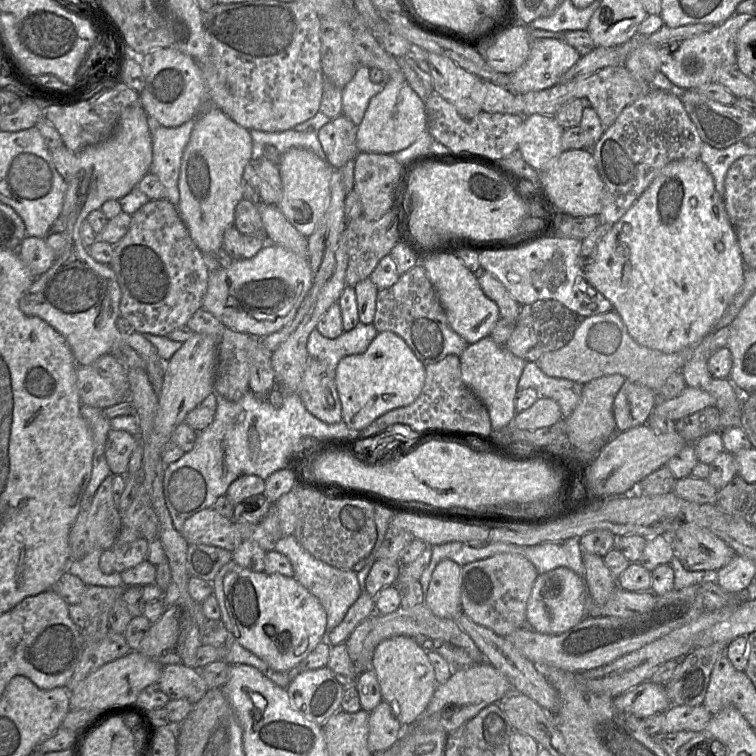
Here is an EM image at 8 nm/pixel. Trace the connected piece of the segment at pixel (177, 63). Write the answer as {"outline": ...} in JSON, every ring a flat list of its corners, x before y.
{"outline":[[175,48,153,49,141,63,145,87,139,94,140,105,154,124,178,127,191,120,207,100,207,87,199,64]]}

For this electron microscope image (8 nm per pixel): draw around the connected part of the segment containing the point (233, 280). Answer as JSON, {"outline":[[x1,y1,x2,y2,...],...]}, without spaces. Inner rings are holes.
{"outline":[[270,242,252,258,234,260,230,267,209,272,202,308,219,319,225,328,263,338,294,319,312,285,308,259]]}

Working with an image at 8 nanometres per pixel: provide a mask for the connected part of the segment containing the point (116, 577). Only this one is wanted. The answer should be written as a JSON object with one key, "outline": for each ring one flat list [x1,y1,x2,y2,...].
{"outline":[[94,550,81,560,69,562,66,571,79,577,87,586,116,587,123,584,121,574,104,574,99,567,104,550]]}

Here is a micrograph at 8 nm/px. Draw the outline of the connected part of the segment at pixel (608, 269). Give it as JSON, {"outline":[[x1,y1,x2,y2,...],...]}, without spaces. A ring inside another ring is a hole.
{"outline":[[698,158,676,160,667,164,630,209,598,242,592,261,584,266,583,270,585,279,611,302,613,311,619,314,628,333,638,344,664,353,674,353,687,347,697,346,704,337,715,330,717,323,743,286,745,265,724,199,716,190,709,169]]}

